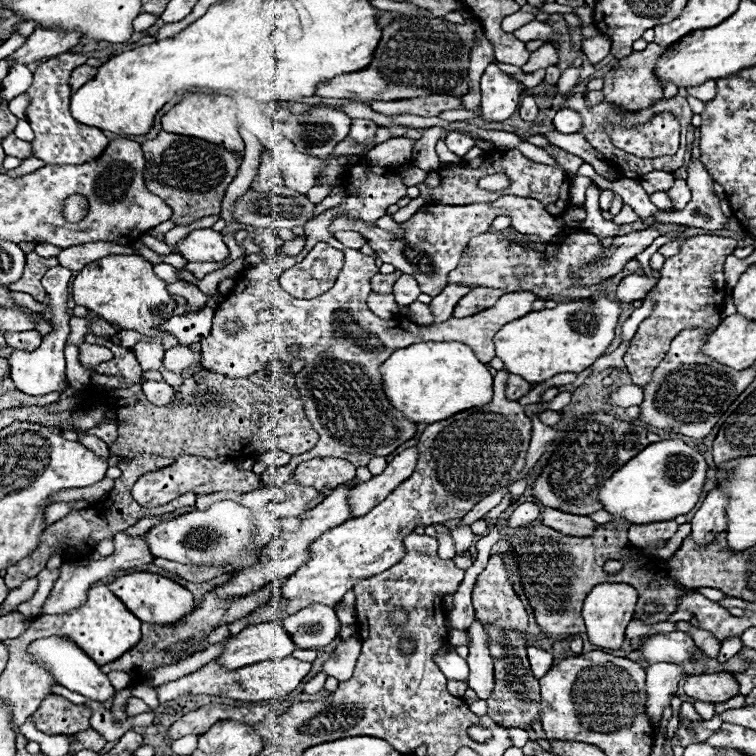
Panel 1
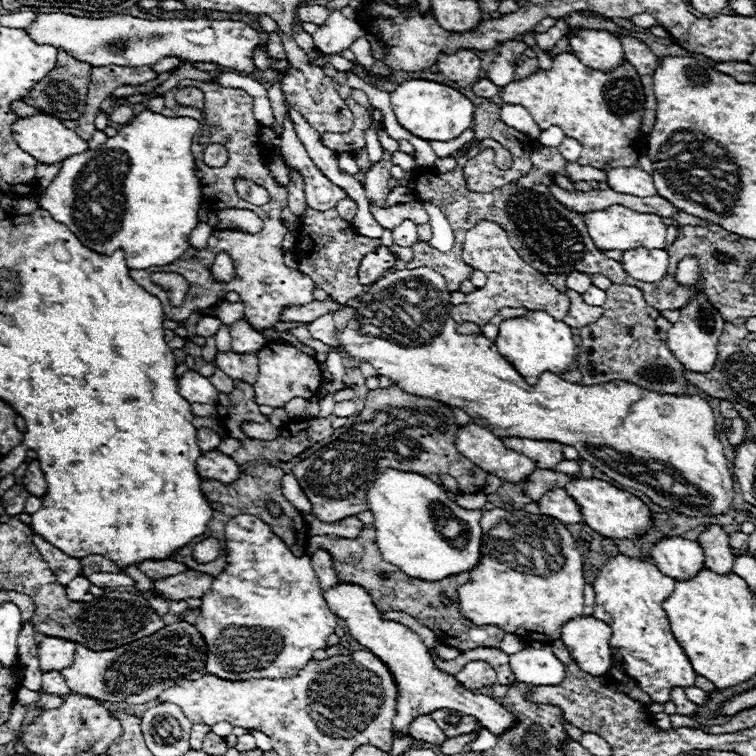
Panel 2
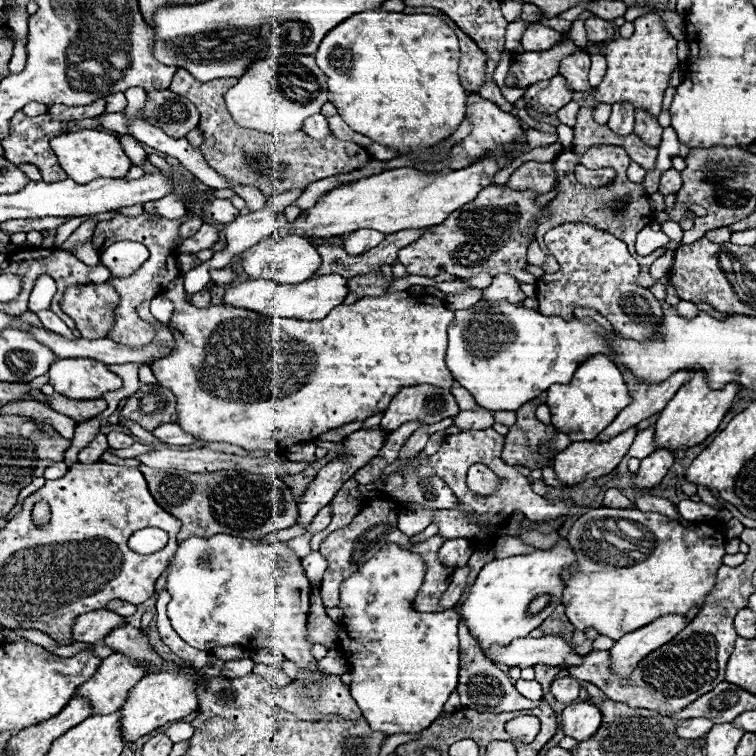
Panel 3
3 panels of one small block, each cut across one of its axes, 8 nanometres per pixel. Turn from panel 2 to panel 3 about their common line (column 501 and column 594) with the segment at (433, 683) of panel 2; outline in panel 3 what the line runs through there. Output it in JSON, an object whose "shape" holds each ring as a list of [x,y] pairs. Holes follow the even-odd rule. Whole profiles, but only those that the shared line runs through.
{"shape":[[[592,702],[570,704],[562,712],[562,730],[564,734],[576,740],[588,740],[600,728],[602,714]]]}

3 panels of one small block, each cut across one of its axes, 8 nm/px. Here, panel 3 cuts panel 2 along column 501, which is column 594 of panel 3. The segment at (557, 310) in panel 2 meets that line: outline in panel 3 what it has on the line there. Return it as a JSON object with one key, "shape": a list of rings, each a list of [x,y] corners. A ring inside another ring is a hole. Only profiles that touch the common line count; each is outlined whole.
{"shape":[[[566,222],[548,230],[544,244],[558,260],[560,270],[556,274],[544,274],[538,278],[536,298],[540,302],[540,314],[570,320],[574,318],[574,308],[594,308],[624,338],[648,342],[658,334],[664,318],[662,304],[648,288],[642,288],[634,282],[640,274],[640,264],[632,258],[628,246],[614,234],[582,222]]]}

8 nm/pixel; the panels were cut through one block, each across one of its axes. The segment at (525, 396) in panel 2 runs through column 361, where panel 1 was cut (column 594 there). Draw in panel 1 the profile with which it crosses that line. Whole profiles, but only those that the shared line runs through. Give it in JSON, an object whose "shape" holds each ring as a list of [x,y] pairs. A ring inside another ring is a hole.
{"shape":[[[608,294],[530,312],[518,320],[504,324],[496,332],[496,356],[504,362],[510,374],[518,374],[532,384],[544,382],[554,374],[562,372],[578,374],[592,366],[594,360],[600,358],[604,350],[610,346],[620,314],[620,304],[610,300]]]}

